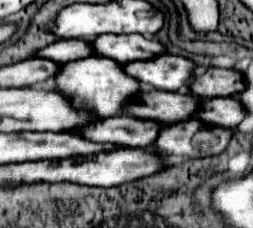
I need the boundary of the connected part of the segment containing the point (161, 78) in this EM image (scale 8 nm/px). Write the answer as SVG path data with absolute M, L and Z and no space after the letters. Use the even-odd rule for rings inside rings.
M160 54L158 58L150 58L146 62L130 62L124 66L124 72L130 74L130 78L136 78L140 84L150 84L158 90L180 90L190 82L194 70L194 62Z

